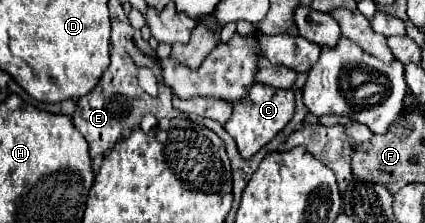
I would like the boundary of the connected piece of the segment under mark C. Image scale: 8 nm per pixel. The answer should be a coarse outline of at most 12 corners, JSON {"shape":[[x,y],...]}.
{"shape":[[253,84],[225,130],[243,158],[295,114],[293,90]]}

